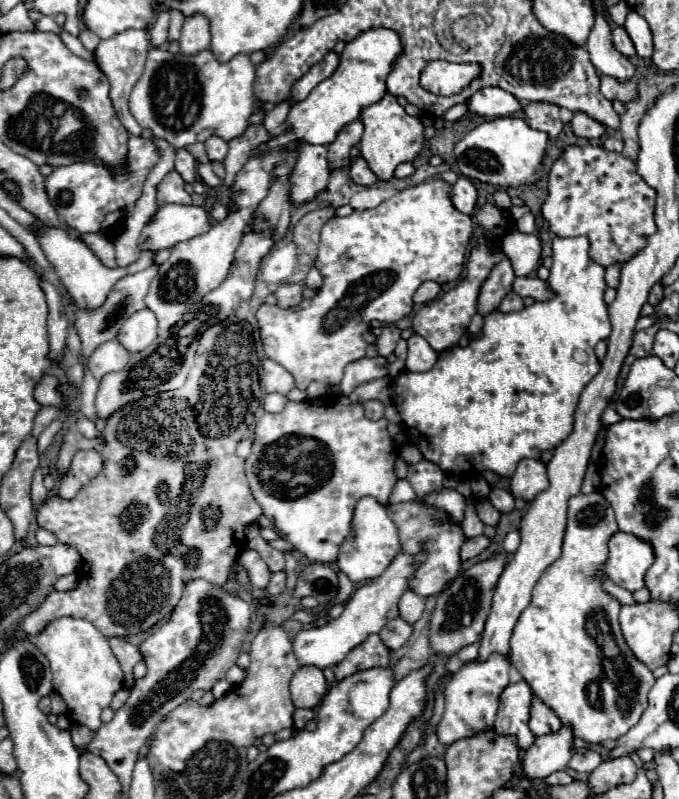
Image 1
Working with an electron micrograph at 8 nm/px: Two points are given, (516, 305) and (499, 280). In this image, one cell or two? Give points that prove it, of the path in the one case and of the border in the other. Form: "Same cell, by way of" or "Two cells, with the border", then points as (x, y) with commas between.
Two cells, with the border (498, 310), (498, 307), (500, 306), (500, 303), (504, 300), (504, 297), (506, 297), (506, 295), (513, 290)

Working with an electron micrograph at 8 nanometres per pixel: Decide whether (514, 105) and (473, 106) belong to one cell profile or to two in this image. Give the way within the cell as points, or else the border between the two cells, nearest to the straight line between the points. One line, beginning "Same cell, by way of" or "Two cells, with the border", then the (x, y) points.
Same cell, by way of (493, 107)

